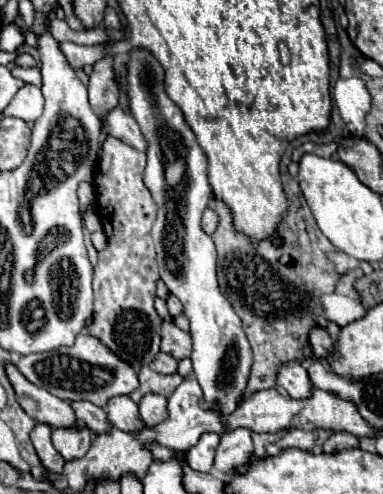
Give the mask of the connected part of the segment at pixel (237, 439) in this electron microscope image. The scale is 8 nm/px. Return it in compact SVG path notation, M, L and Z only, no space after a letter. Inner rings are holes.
M237 428L233 432L225 432L221 434L221 444L217 448L215 468L225 474L233 474L235 470L239 470L249 462L251 454L253 454L253 442L249 428Z

